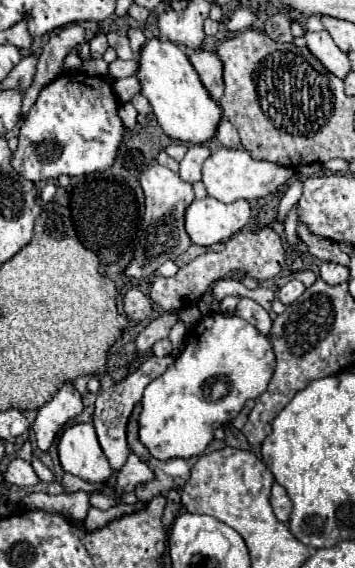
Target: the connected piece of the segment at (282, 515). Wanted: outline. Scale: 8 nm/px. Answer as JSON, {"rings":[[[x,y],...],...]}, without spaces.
{"rings":[[[273,483],[273,489],[271,489],[271,507],[273,507],[275,517],[281,523],[287,523],[289,521],[289,515],[291,515],[291,499],[287,497],[285,489],[279,483]]]}

